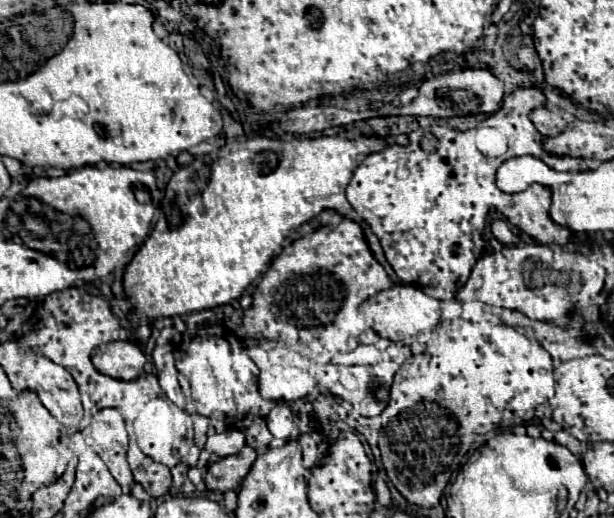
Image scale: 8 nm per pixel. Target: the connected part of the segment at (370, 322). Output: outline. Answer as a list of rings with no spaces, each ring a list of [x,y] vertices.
[[[394,283],[392,287],[366,299],[362,303],[360,311],[364,315],[366,325],[372,331],[376,331],[378,337],[386,337],[390,341],[410,341],[410,339],[418,337],[420,333],[428,333],[428,331],[436,329],[436,325],[442,319],[442,307],[444,307],[442,299],[426,293],[420,287]]]

